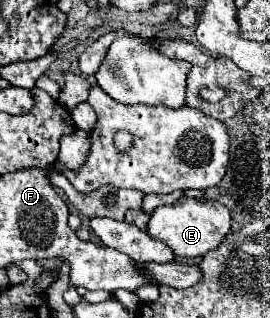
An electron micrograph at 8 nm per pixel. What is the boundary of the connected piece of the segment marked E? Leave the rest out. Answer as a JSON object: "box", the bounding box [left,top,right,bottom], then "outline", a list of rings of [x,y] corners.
{"box":[148,198,230,258],"outline":[[[182,198],[170,206],[160,206],[152,212],[148,222],[148,236],[162,240],[176,256],[196,258],[218,248],[230,232],[230,210],[220,202]]]}

